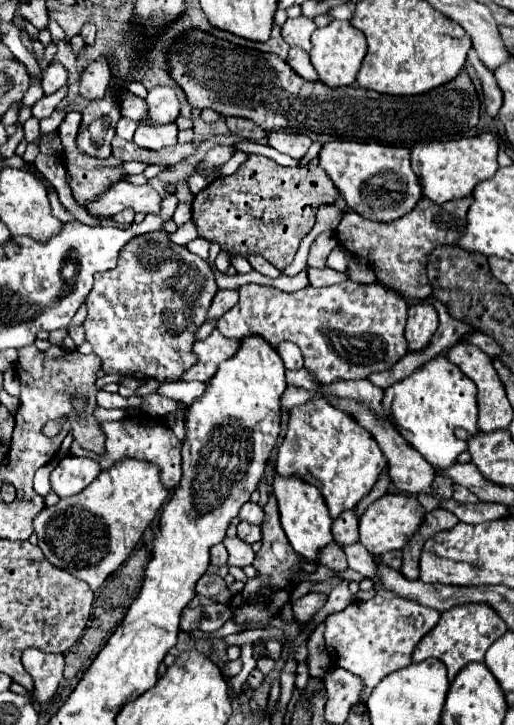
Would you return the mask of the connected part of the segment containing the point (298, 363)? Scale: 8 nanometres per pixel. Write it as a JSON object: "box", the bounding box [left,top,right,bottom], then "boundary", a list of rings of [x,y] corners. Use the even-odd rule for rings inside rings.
{"box":[276,341,302,369],"boundary":[[[284,341],[280,343],[280,347],[276,349],[280,353],[280,359],[284,361],[284,367],[286,369],[300,369],[302,367],[302,355],[300,355],[300,349],[290,343],[290,341]]]}

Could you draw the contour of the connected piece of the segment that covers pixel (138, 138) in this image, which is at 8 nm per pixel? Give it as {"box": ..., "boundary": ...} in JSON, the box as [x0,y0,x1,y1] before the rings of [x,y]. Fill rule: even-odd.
{"box":[134,123,178,149],"boundary":[[[176,123],[168,125],[140,125],[134,135],[134,143],[144,149],[162,149],[168,145],[176,145],[178,127]]]}

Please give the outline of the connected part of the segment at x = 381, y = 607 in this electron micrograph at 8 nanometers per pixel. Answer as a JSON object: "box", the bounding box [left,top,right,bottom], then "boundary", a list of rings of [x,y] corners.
{"box":[324,542,440,705],"boundary":[[[360,542],[345,548],[342,546],[342,549],[346,553],[348,567],[373,581],[376,595],[368,601],[356,601],[340,613],[328,615],[324,643],[326,651],[332,657],[332,667],[352,671],[352,675],[358,675],[362,679],[364,691],[360,693],[356,705],[366,705],[368,695],[386,675],[412,663],[414,647],[438,623],[440,613],[384,589],[376,573],[374,556]]]}

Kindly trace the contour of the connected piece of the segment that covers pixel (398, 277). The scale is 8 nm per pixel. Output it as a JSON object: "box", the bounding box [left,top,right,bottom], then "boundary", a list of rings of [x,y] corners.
{"box":[336,197,472,299],"boundary":[[[422,197],[414,211],[392,223],[372,223],[370,219],[348,211],[336,229],[336,237],[338,241],[342,241],[348,253],[368,261],[378,281],[402,291],[406,297],[426,299],[432,293],[432,285],[428,283],[426,275],[426,259],[436,247],[452,245],[460,237],[470,205],[472,197],[452,199],[444,205],[436,205],[430,199]]]}

